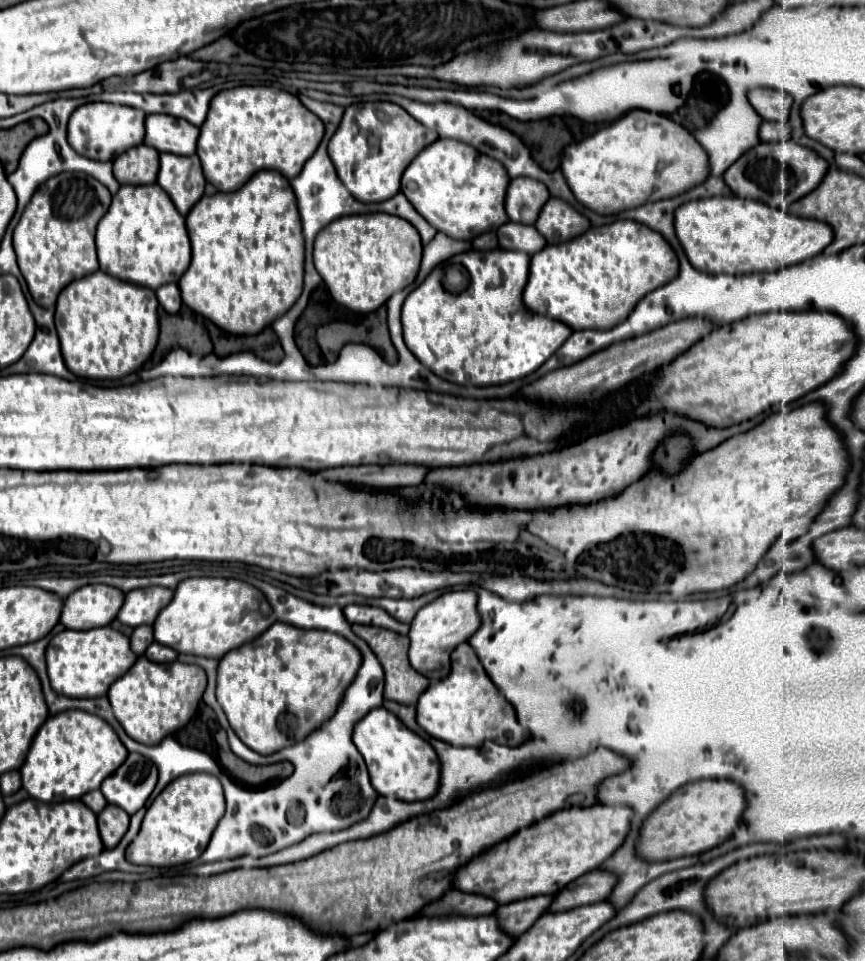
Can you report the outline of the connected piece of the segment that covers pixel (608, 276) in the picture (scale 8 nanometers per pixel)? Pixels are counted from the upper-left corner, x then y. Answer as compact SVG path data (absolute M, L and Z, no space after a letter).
M619 220L589 228L575 240L545 246L531 256L523 302L531 312L555 318L573 330L609 330L623 322L647 292L667 284L677 272L677 256L659 232Z

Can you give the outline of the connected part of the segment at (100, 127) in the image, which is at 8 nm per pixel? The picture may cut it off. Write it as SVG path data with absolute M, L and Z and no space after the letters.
M107 102L83 104L69 118L69 144L81 156L93 160L113 160L127 148L133 148L139 142L143 142L143 120L145 114L131 106L119 106Z

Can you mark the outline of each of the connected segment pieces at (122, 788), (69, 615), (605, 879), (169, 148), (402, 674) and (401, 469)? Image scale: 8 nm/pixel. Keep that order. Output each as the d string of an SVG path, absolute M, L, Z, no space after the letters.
M129 754L127 760L101 784L109 804L123 808L129 816L145 806L157 784L157 768L141 754Z
M91 584L77 588L63 604L61 624L71 630L91 630L109 626L123 606L125 594L119 588Z
M595 870L589 874L583 874L579 880L571 882L565 890L561 890L549 912L563 912L563 910L571 910L577 906L585 906L585 904L595 904L595 902L603 902L611 896L611 888L615 886L615 874L607 872L607 870Z
M151 114L145 120L145 144L159 152L171 152L179 156L195 154L199 128L183 118L167 114Z
M353 624L353 632L363 638L369 648L375 652L375 656L379 658L383 670L385 670L385 700L395 700L399 704L409 704L409 706L415 706L417 704L417 698L419 694L429 686L429 680L415 672L409 664L409 658L407 658L407 650L409 650L409 638L407 636L401 636L401 634L395 634L391 630L385 630L385 628L375 628L375 626L363 626L363 624Z
M393 464L393 466L339 466L319 470L319 478L327 482L353 482L375 488L401 488L425 482L431 468L419 464Z

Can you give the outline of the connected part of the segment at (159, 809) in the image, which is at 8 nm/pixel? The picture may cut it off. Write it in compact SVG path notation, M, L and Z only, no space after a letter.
M185 774L175 778L147 808L141 830L127 846L133 864L177 866L201 856L209 838L225 814L221 782L211 774Z

